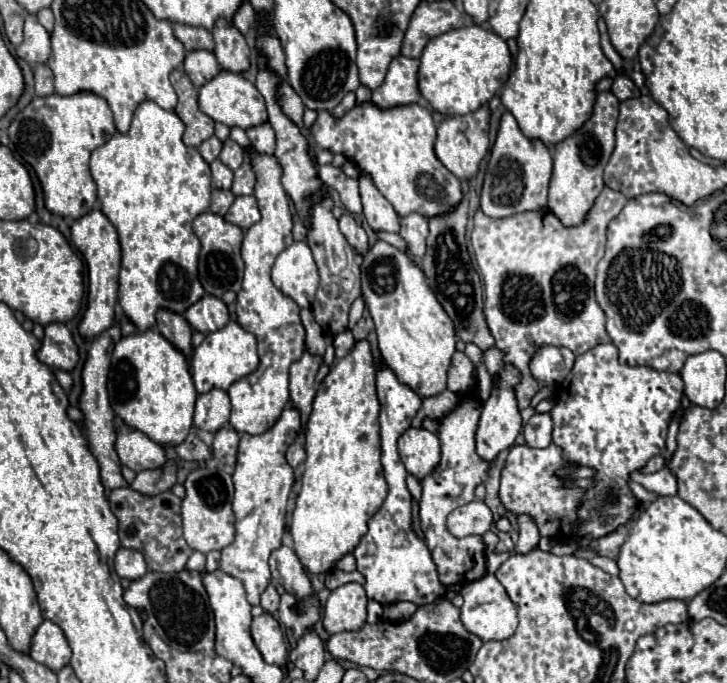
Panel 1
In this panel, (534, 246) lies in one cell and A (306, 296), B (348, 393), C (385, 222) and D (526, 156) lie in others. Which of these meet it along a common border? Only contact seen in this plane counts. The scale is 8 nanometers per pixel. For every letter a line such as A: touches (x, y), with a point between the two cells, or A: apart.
A: apart
B: apart
C: apart
D: touches (510, 215)

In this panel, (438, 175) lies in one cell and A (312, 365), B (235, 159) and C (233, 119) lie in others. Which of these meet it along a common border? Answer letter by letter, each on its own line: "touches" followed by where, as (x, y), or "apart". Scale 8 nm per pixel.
A: apart
B: apart
C: apart

